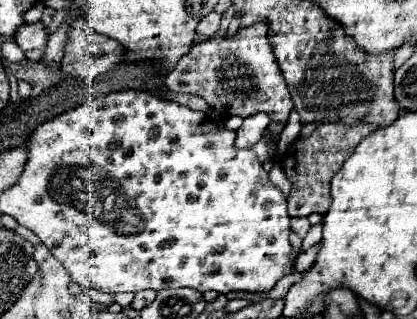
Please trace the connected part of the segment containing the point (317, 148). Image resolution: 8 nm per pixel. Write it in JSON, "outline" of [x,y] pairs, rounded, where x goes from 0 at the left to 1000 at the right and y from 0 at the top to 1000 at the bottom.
{"outline":[[[782,386],[763,392],[758,411],[724,442],[710,442],[686,492],[681,492],[681,542],[700,574],[700,599],[691,618],[691,668],[695,680],[739,680],[743,668],[767,668],[777,674],[787,661],[787,643],[796,643],[791,618],[791,567],[815,536],[815,517],[849,480],[854,455],[863,448],[868,429],[878,429],[897,398],[882,392],[859,392],[844,404],[825,404],[825,392],[811,386]]]}

